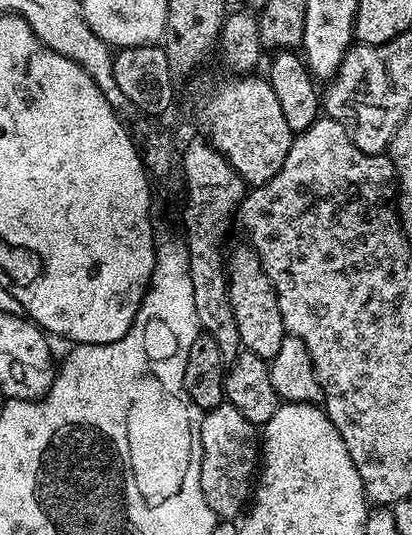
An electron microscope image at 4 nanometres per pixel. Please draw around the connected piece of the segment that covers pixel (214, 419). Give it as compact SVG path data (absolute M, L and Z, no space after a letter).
M223 404L203 413L200 444L200 488L204 492L204 500L208 500L208 508L212 508L219 519L237 519L251 501L256 486L256 471L260 466L259 431L251 422L244 420L236 408Z

